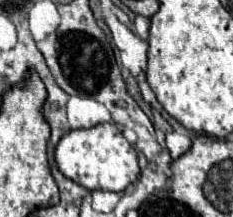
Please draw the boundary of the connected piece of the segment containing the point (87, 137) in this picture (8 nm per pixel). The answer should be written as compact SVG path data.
M97 124L93 128L69 130L57 144L55 160L59 170L87 190L125 190L139 174L139 162L133 146L123 138L115 124Z

